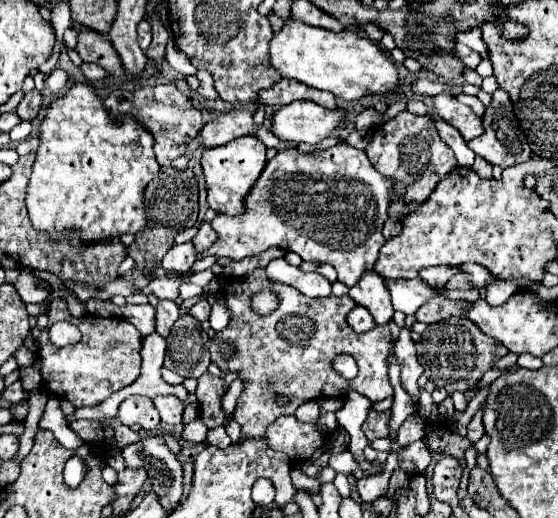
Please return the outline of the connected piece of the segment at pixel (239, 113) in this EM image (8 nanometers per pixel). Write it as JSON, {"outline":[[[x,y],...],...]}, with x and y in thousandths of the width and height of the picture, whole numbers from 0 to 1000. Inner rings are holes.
{"outline":[[[439,201],[439,205],[421,205],[410,216],[400,216],[396,224],[385,224],[378,236],[371,236],[360,247],[360,274],[367,286],[375,282],[396,282],[403,274],[414,274],[418,266],[428,263],[457,263],[464,266],[478,286],[496,286],[496,290],[511,290],[511,286],[532,286],[529,274],[496,274],[496,266],[489,266],[489,259],[482,259],[482,251],[475,243],[457,243],[453,224],[461,216],[457,201]]]}

